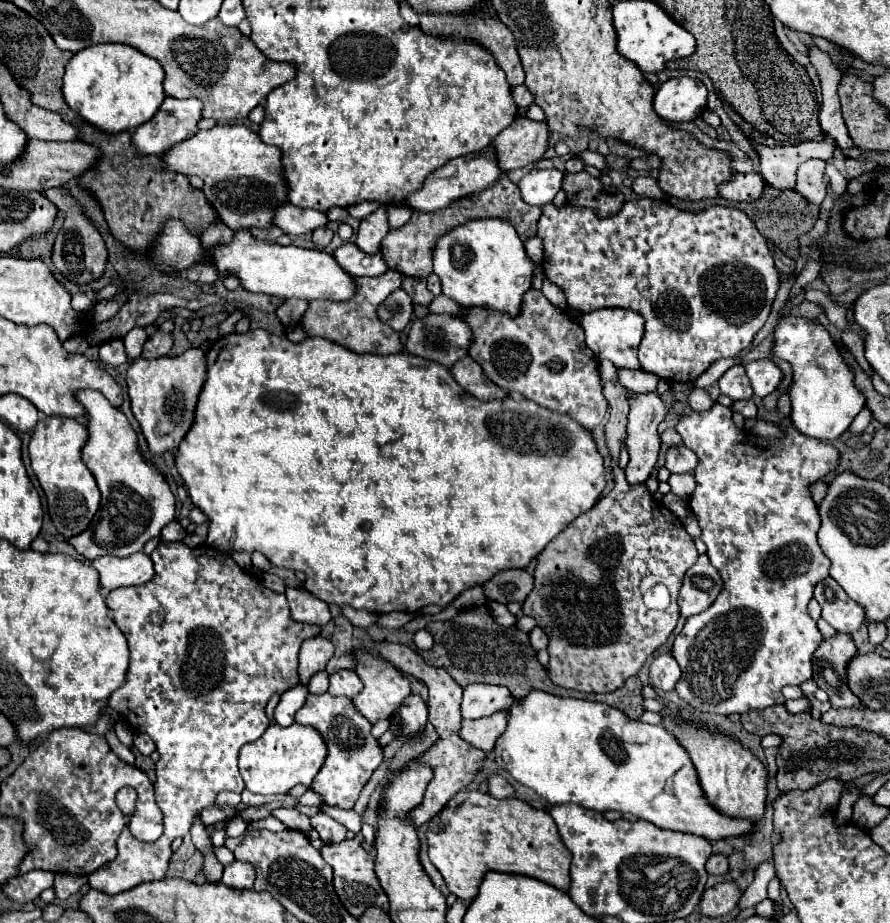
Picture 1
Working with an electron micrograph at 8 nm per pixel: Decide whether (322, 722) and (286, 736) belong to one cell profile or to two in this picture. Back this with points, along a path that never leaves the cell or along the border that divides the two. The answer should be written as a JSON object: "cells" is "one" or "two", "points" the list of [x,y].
{"cells":"two","points":[[295,722],[314,727],[321,735],[321,738],[324,739],[325,746],[327,747],[326,760],[312,781],[310,788]]}

